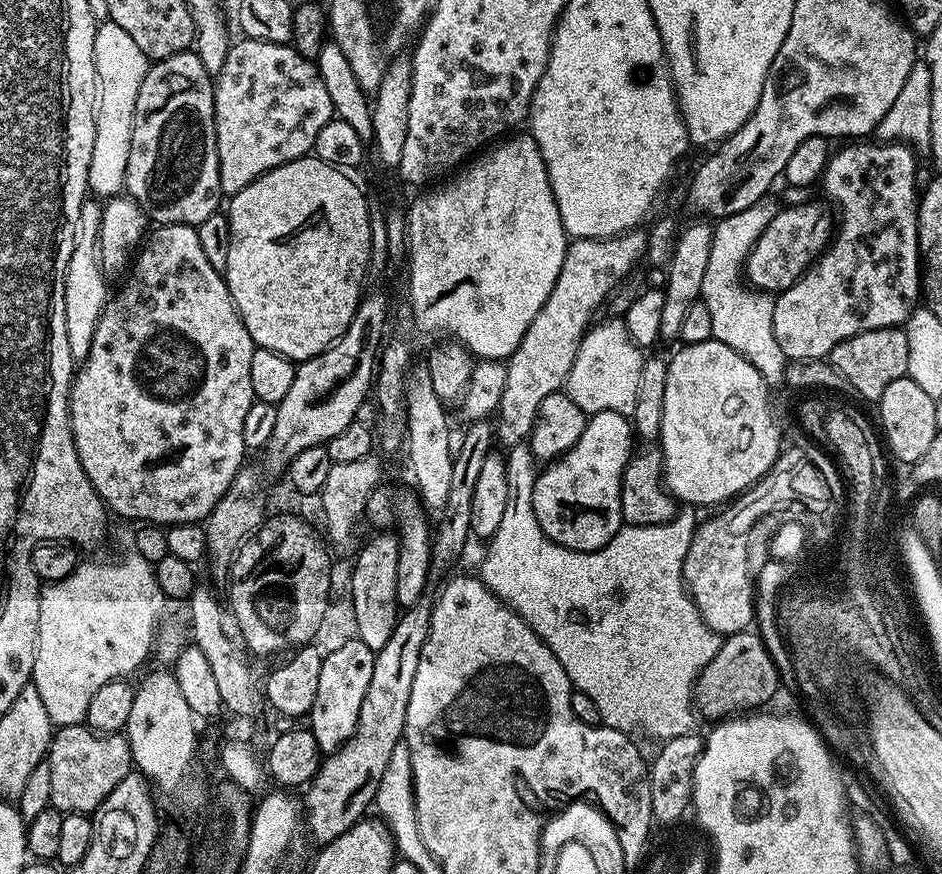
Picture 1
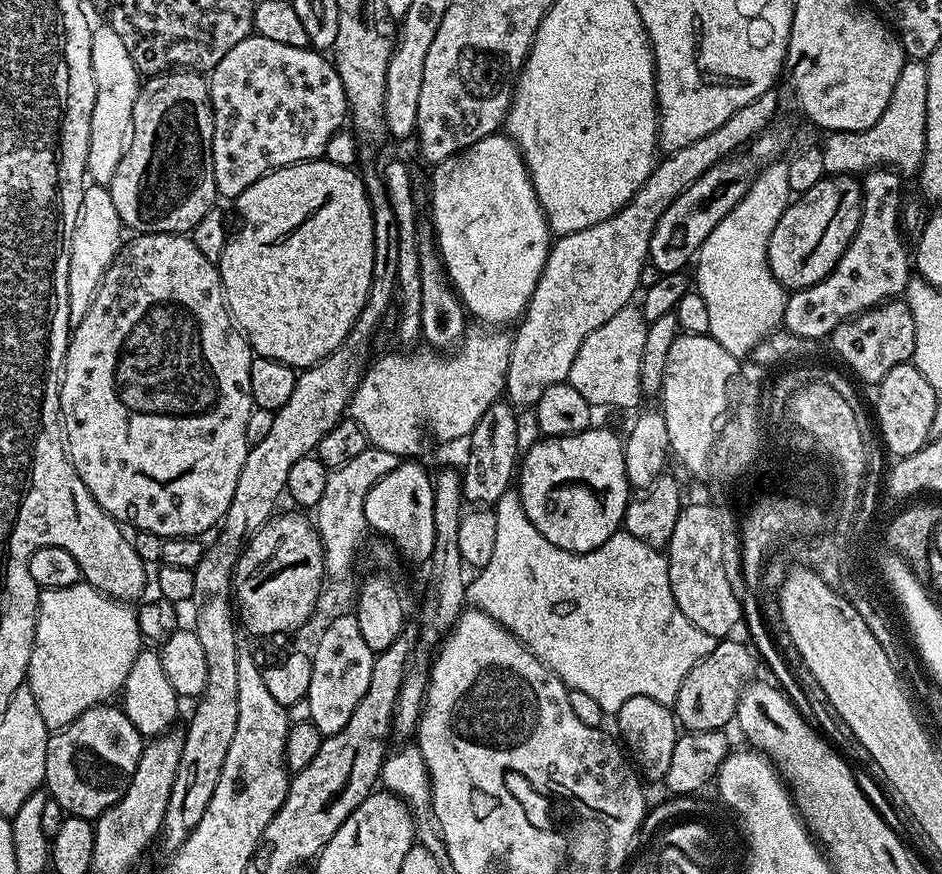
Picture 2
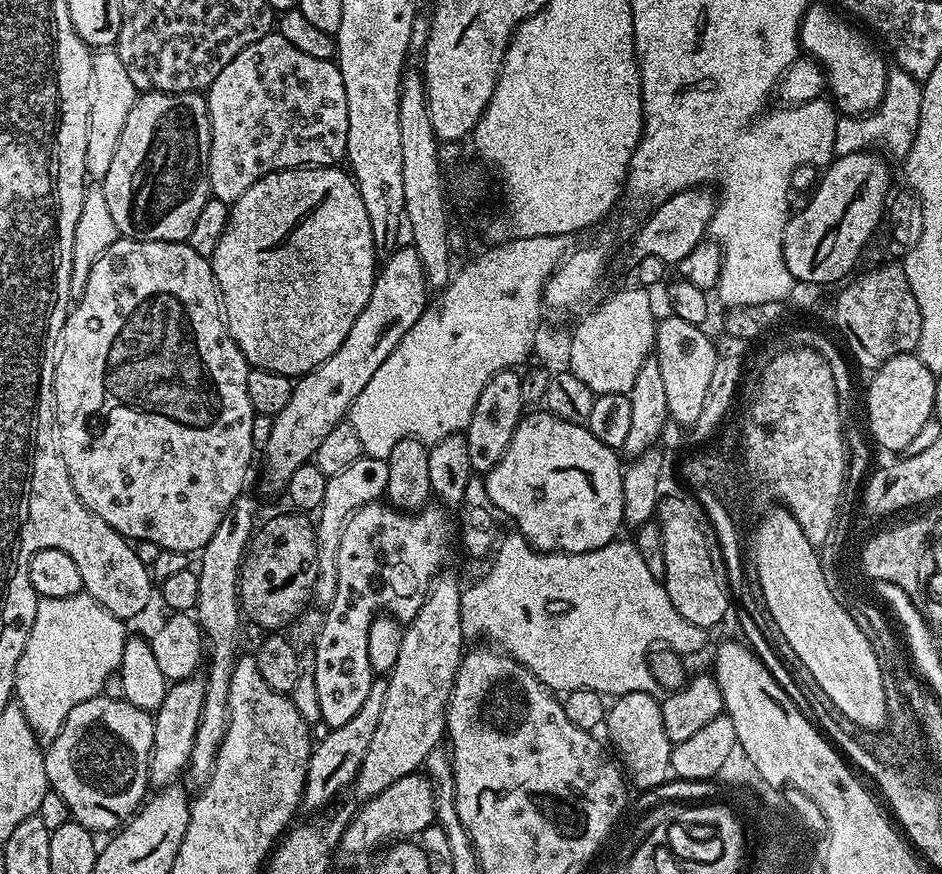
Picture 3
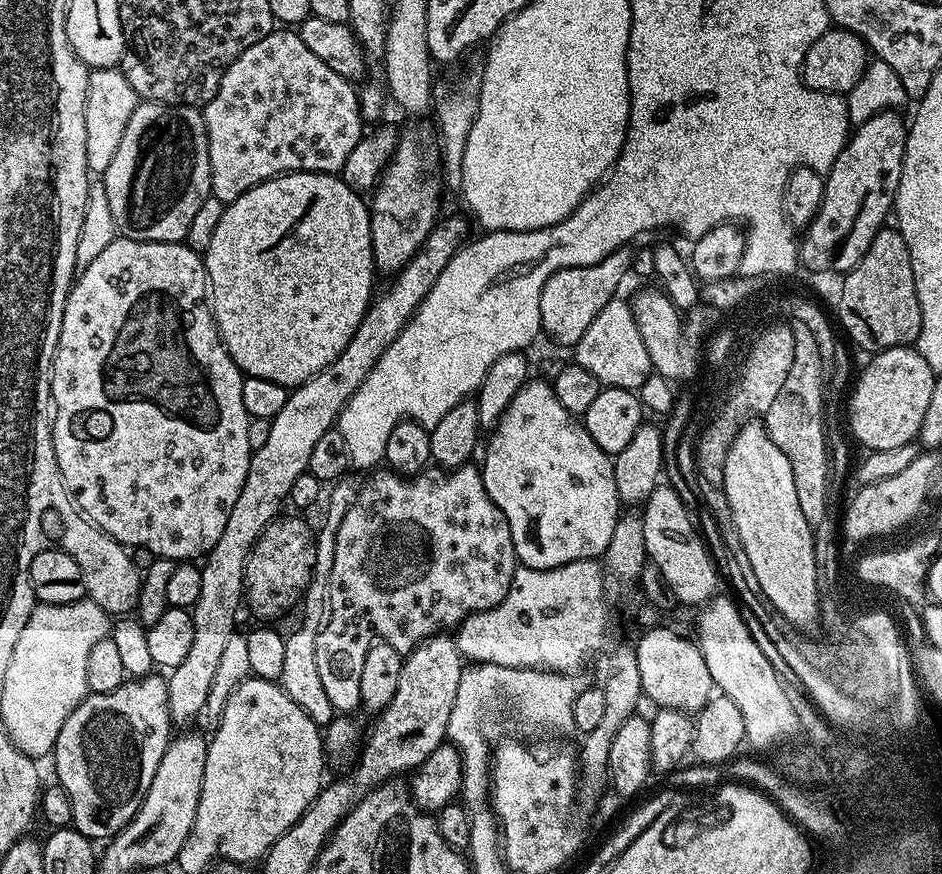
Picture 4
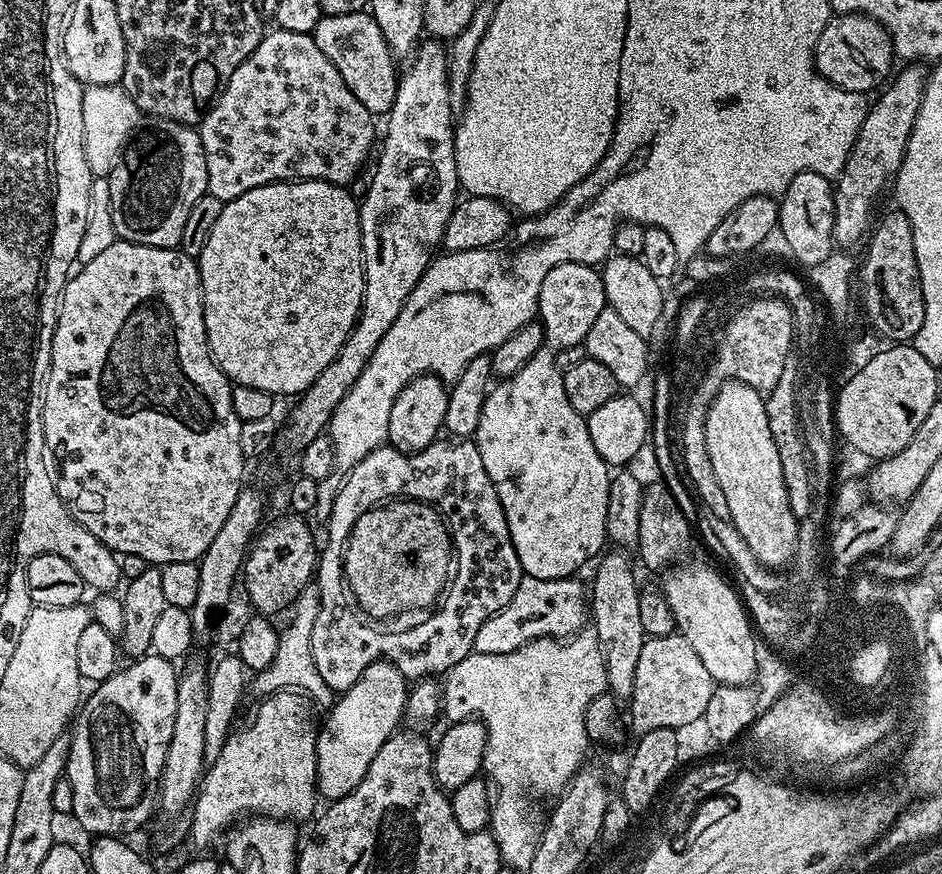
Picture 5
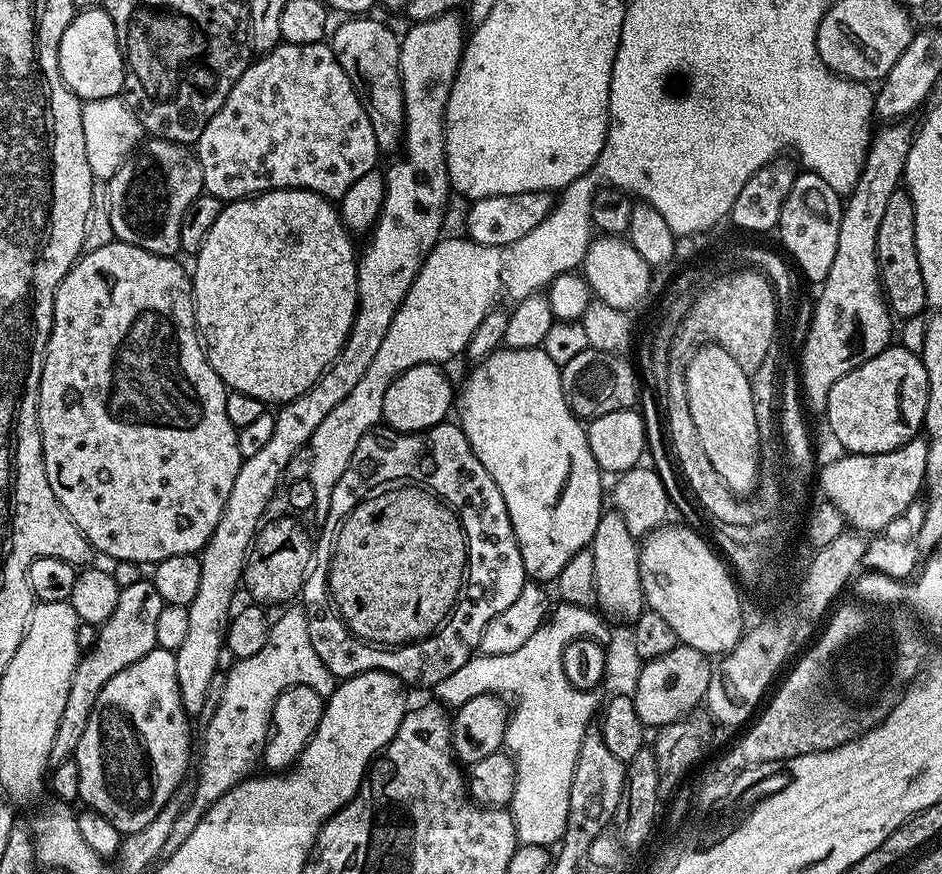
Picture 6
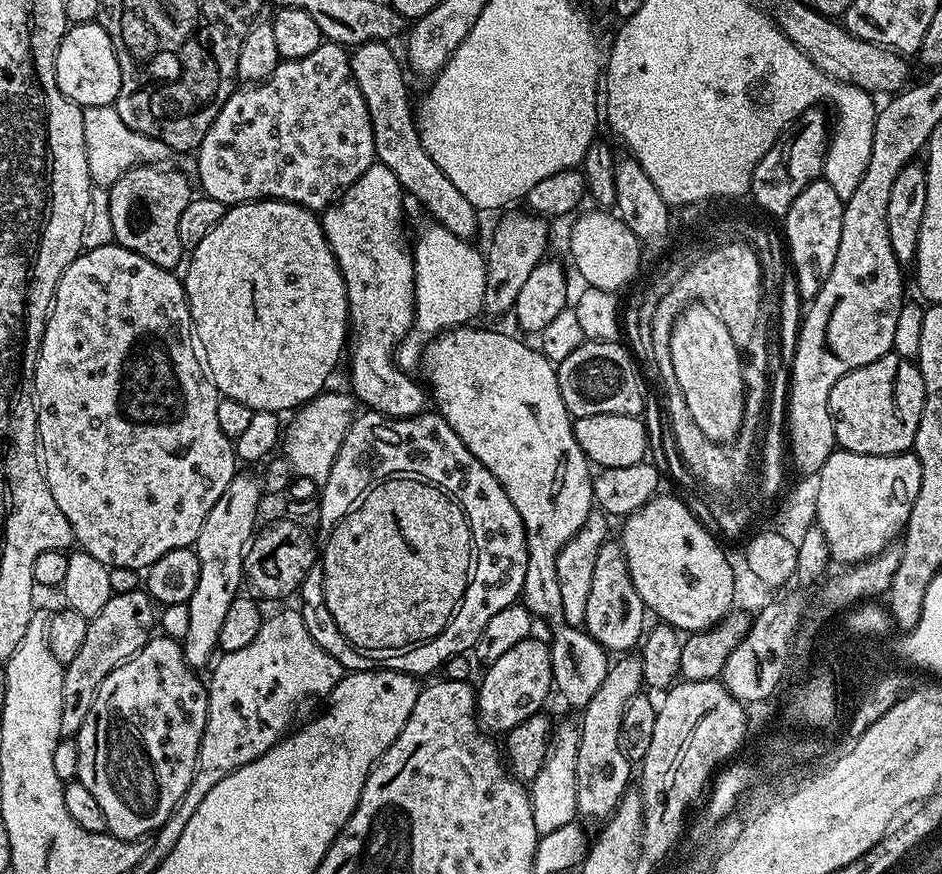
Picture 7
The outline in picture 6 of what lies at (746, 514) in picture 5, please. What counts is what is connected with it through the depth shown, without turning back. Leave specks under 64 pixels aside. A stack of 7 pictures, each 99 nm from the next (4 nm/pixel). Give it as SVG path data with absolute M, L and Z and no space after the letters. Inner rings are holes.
M708 342L697 349L694 358L685 370L685 392L689 400L690 418L693 429L698 430L698 438L702 442L702 450L706 463L714 466L722 478L722 482L733 494L755 493L758 481L762 476L762 449L760 435L754 418L754 394L749 373L738 366L738 362L717 344Z

